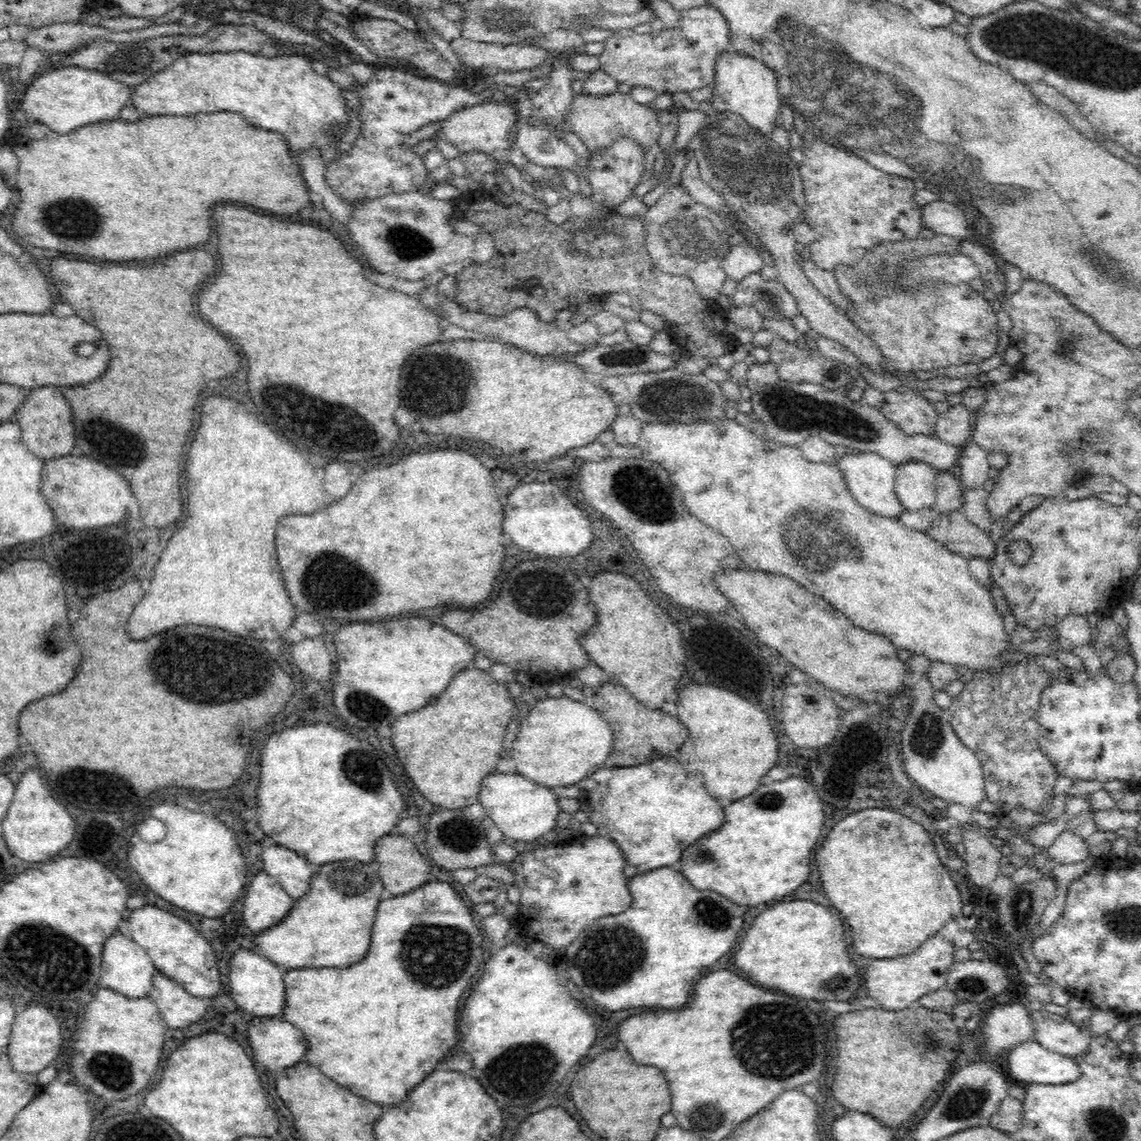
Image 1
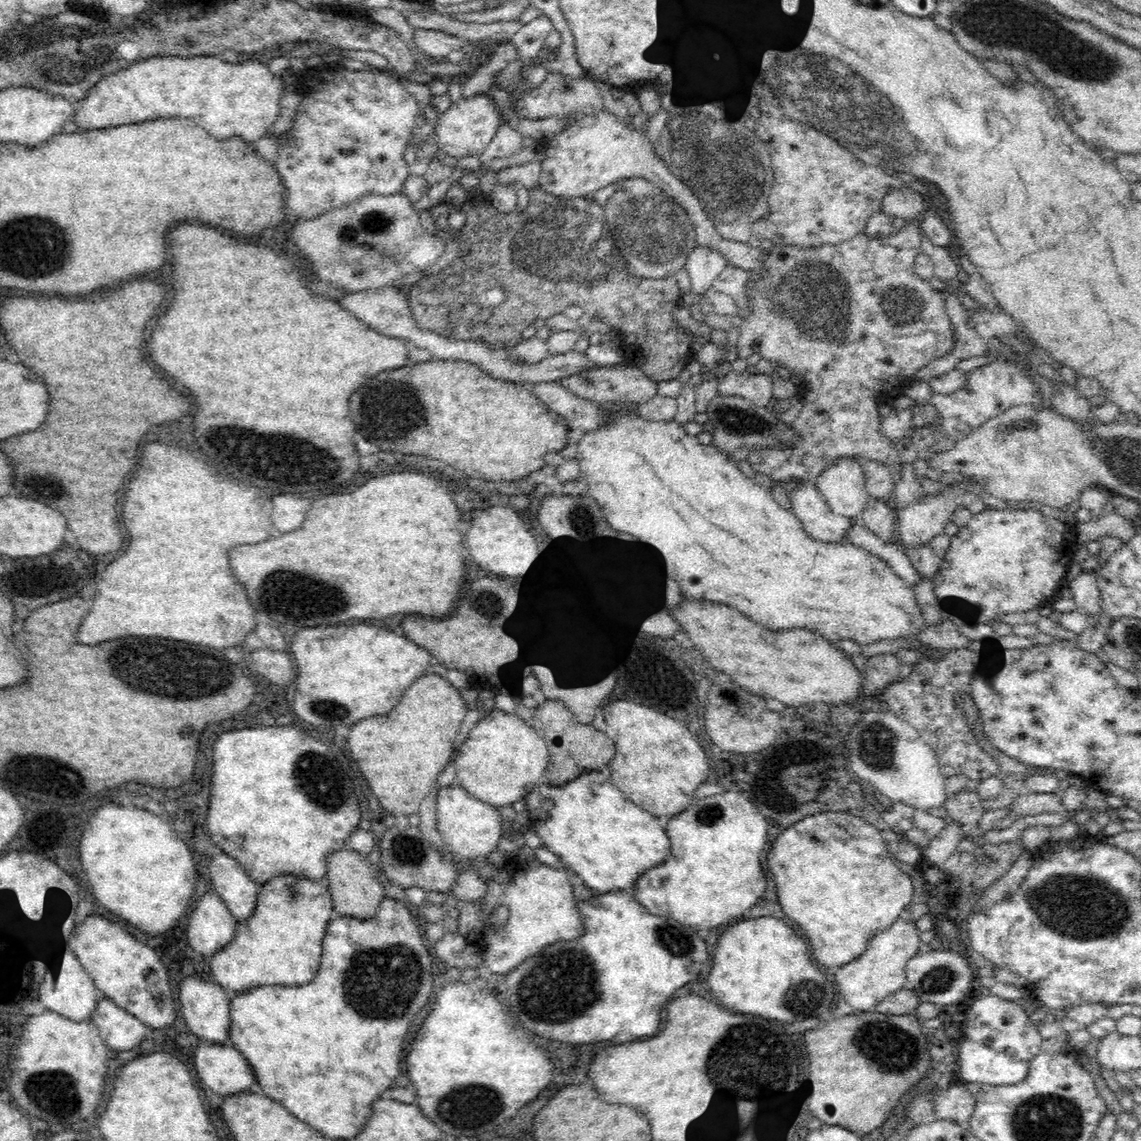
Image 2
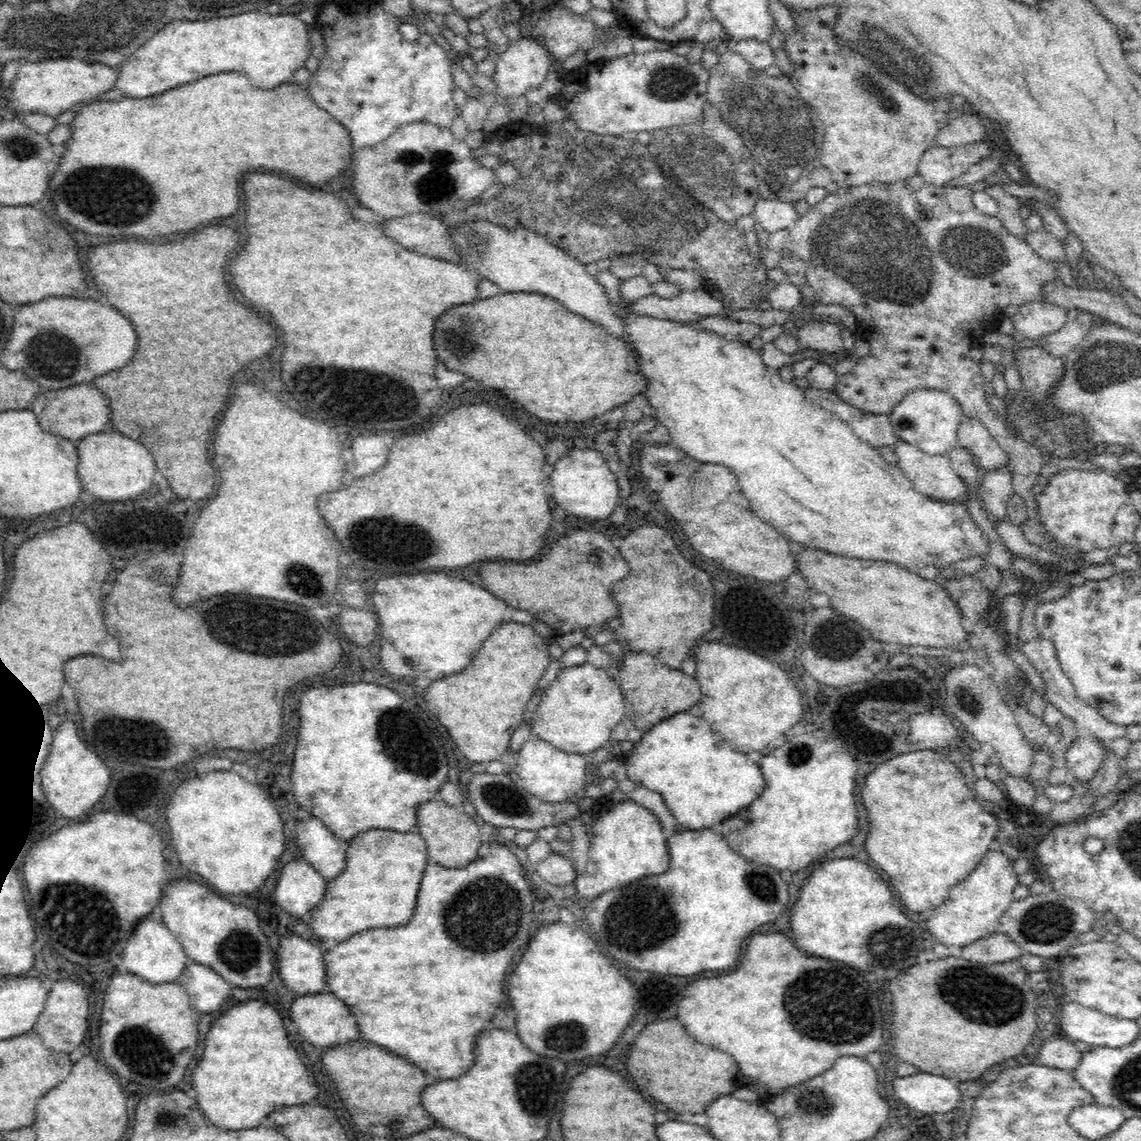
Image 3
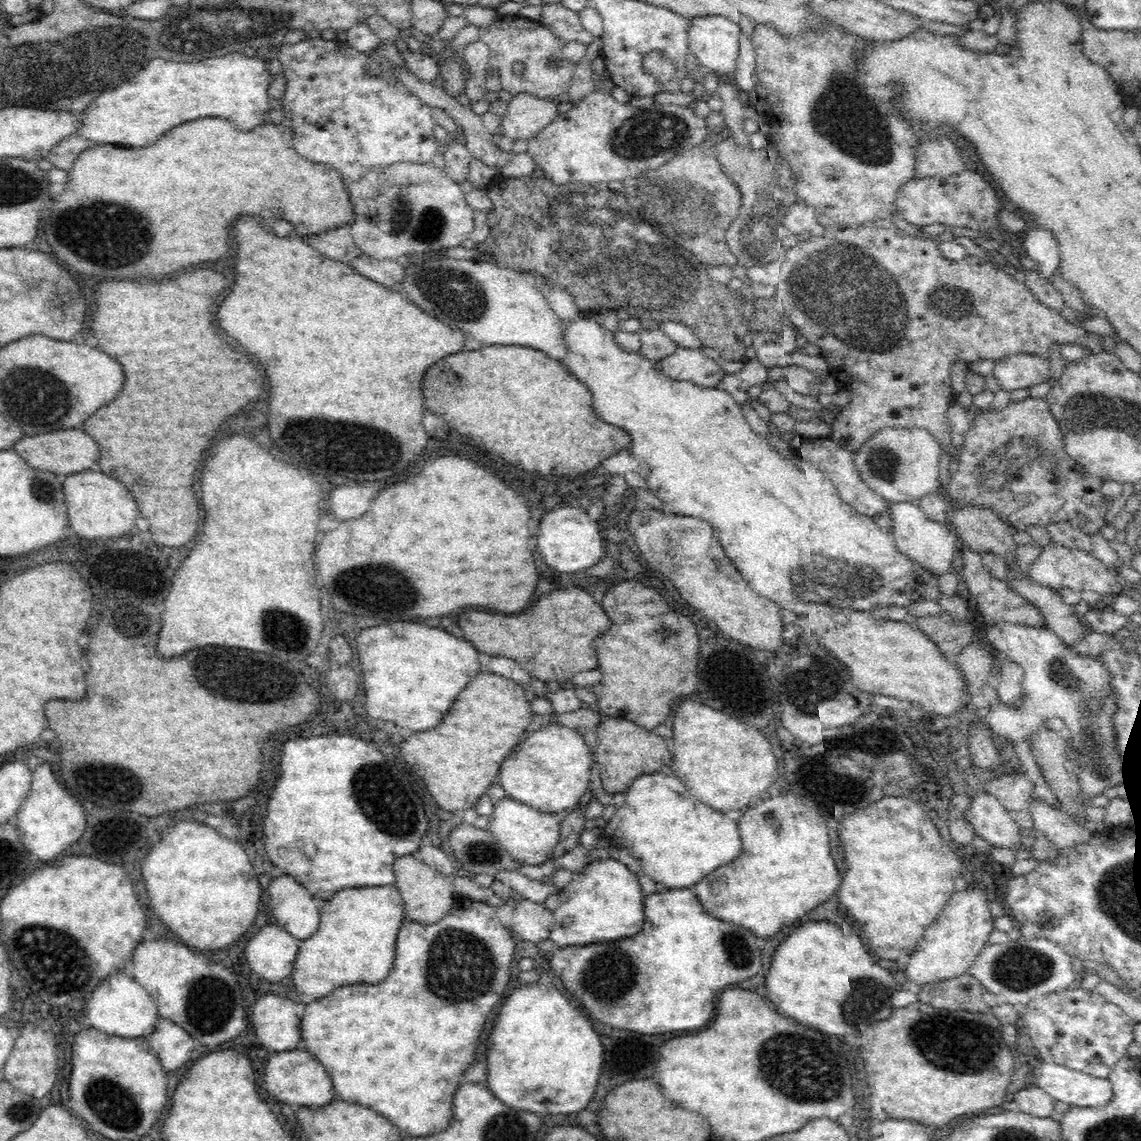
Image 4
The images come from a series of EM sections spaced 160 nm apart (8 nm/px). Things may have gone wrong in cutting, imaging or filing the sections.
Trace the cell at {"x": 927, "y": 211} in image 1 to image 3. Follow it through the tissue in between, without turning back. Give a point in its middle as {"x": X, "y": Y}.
{"x": 967, "y": 130}

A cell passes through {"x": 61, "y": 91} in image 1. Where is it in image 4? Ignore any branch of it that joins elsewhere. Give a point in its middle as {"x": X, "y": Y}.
{"x": 31, "y": 134}

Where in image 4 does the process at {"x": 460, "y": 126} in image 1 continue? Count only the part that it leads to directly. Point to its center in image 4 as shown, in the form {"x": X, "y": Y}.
{"x": 526, "y": 117}

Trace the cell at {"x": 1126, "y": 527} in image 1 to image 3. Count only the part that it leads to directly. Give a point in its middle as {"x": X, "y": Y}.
{"x": 1085, "y": 510}

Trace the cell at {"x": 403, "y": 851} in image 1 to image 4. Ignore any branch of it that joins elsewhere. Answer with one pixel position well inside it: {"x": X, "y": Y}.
{"x": 428, "y": 894}

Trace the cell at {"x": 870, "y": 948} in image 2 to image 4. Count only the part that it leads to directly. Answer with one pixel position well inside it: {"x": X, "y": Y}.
{"x": 952, "y": 943}

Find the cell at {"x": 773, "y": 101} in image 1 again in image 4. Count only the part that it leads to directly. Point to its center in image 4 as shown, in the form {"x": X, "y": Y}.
{"x": 716, "y": 42}

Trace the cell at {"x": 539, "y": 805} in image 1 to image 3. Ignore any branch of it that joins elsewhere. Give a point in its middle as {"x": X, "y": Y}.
{"x": 550, "y": 775}

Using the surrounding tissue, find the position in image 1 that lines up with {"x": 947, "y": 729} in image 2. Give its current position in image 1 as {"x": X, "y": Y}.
{"x": 996, "y": 740}

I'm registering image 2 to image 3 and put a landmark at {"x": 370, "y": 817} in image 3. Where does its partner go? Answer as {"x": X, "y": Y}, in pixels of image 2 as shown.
{"x": 288, "y": 870}

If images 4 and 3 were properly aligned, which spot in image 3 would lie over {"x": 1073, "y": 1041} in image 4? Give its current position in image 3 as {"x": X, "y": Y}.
{"x": 1110, "y": 990}

